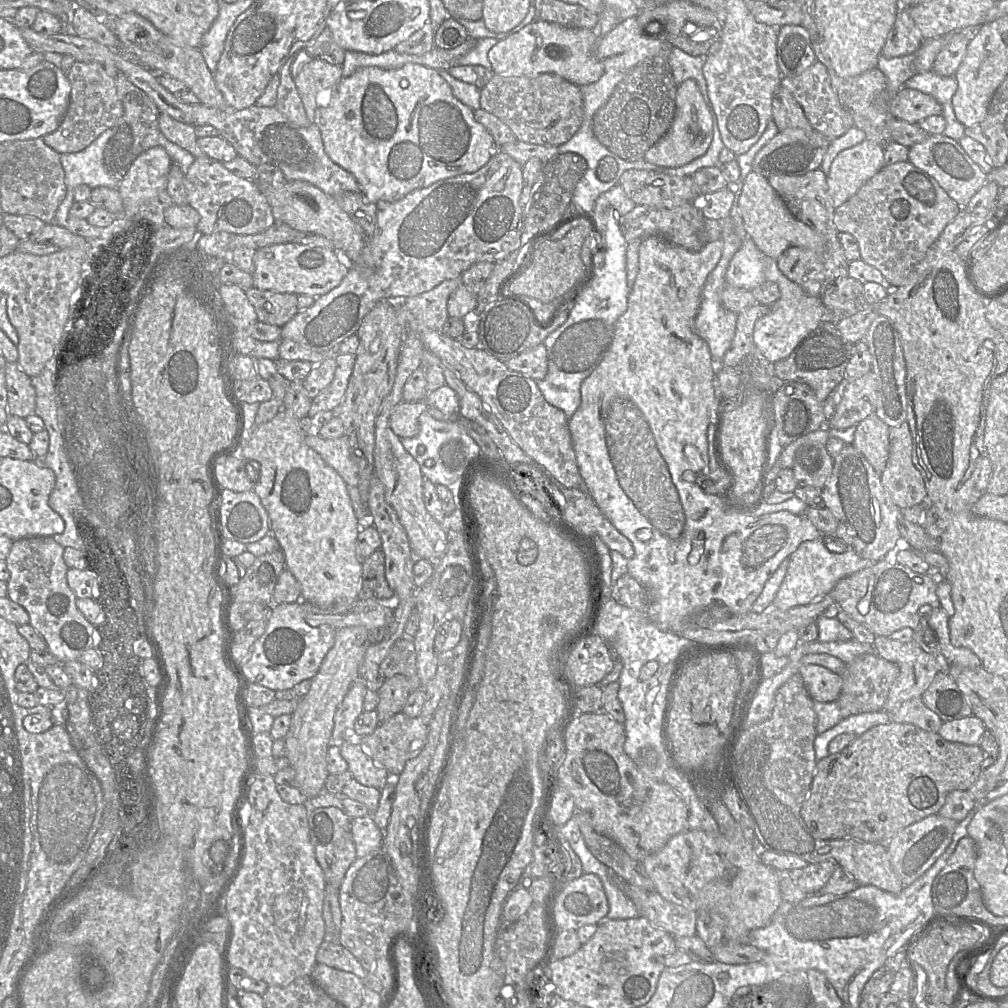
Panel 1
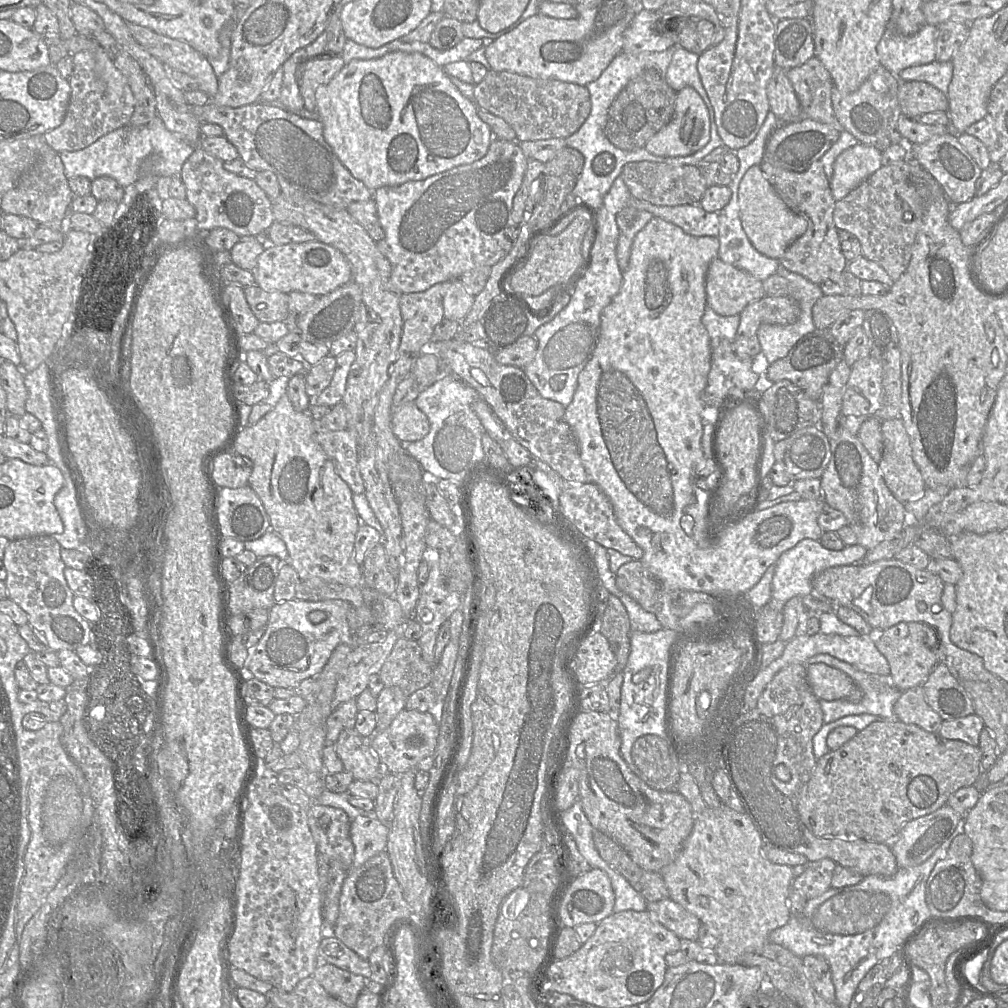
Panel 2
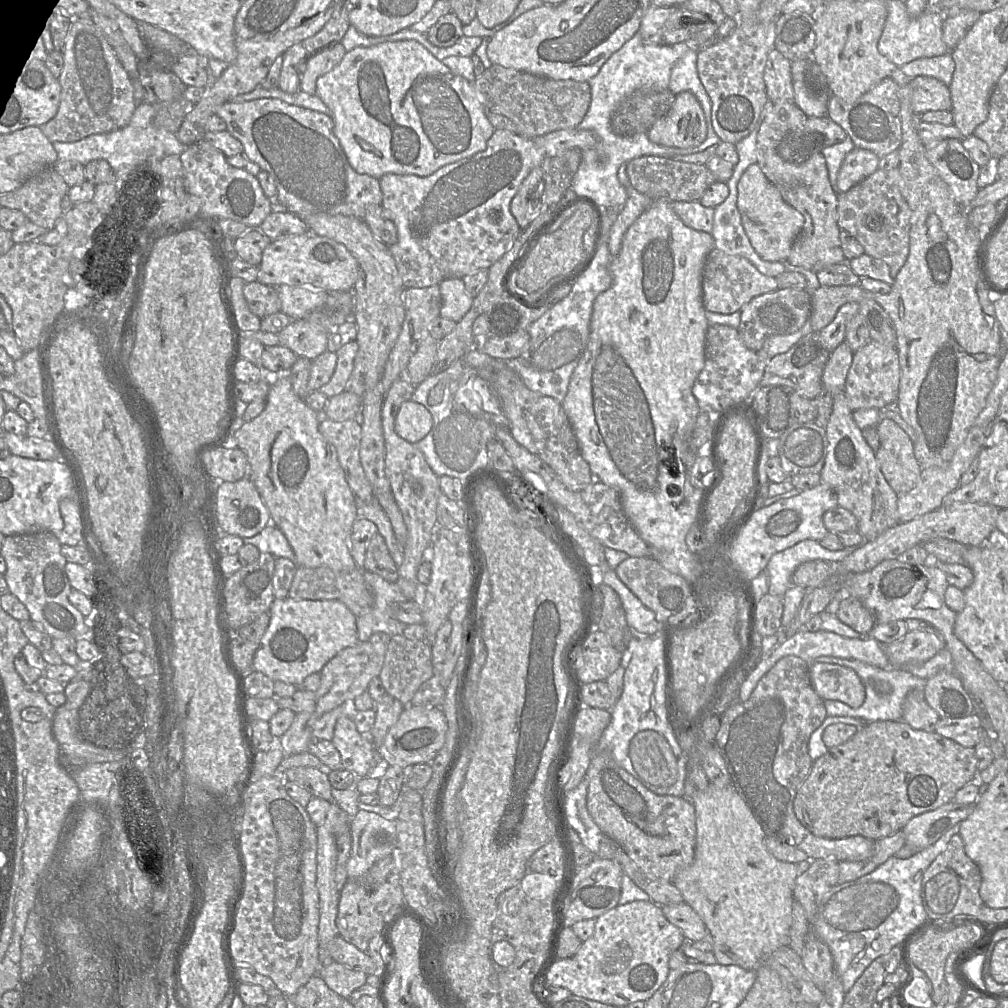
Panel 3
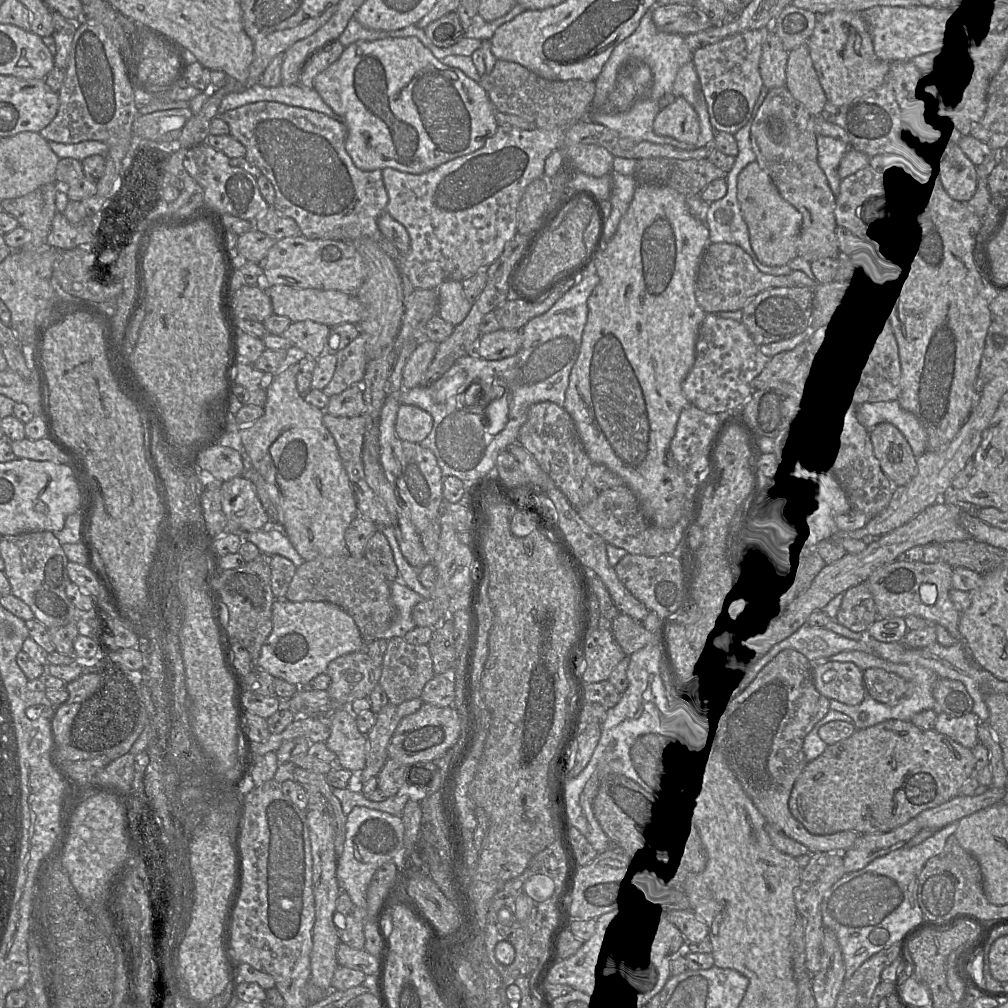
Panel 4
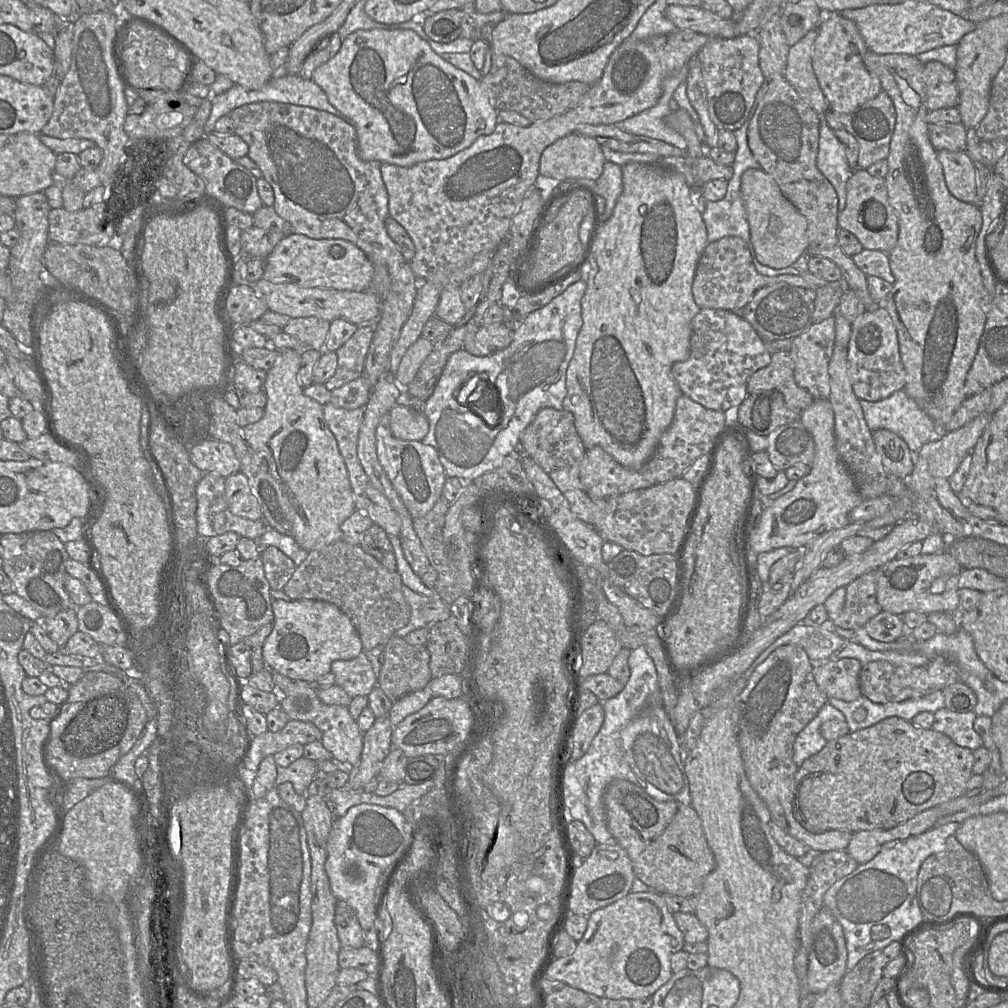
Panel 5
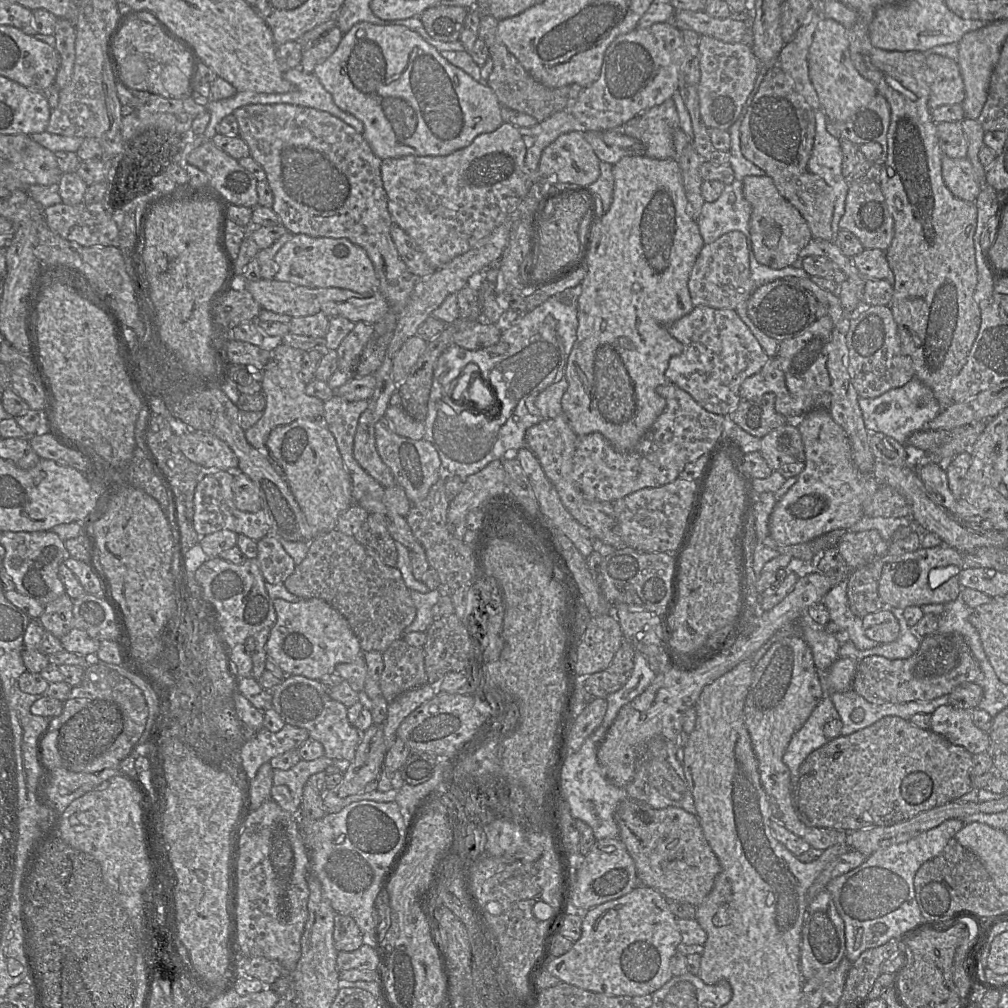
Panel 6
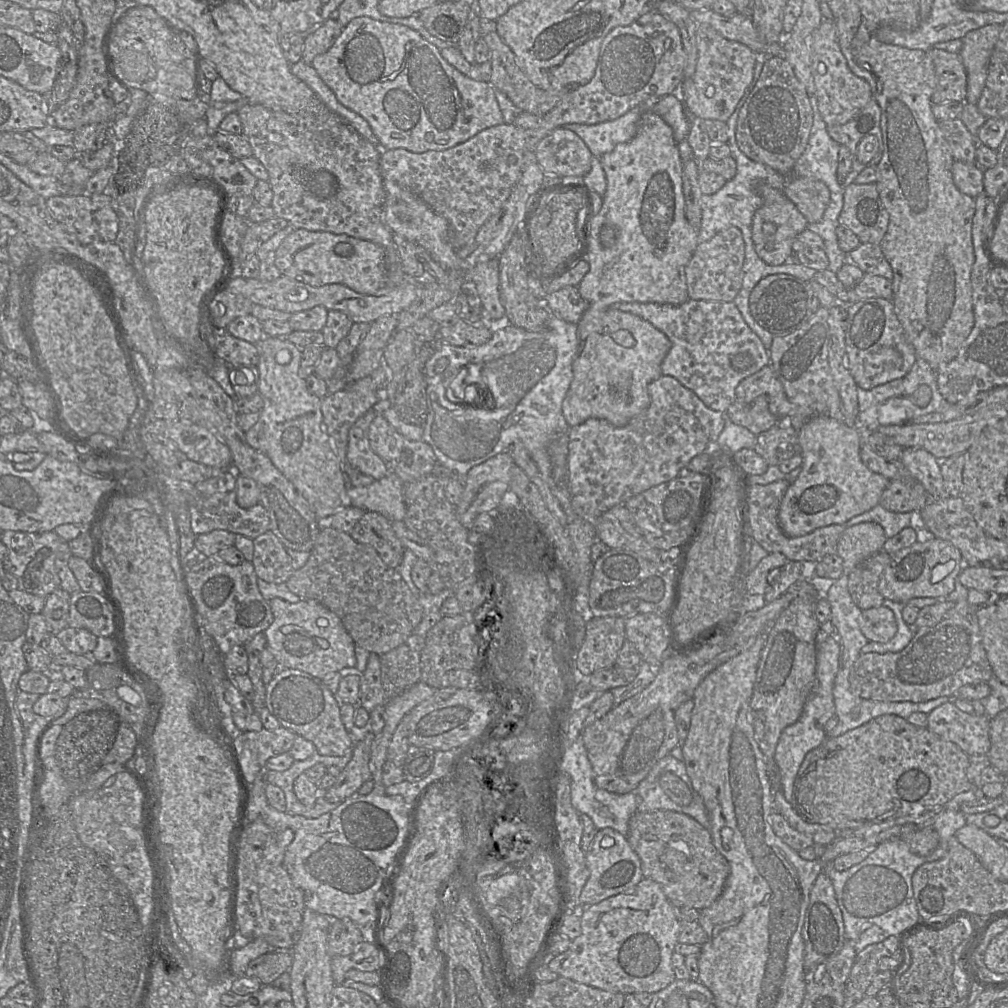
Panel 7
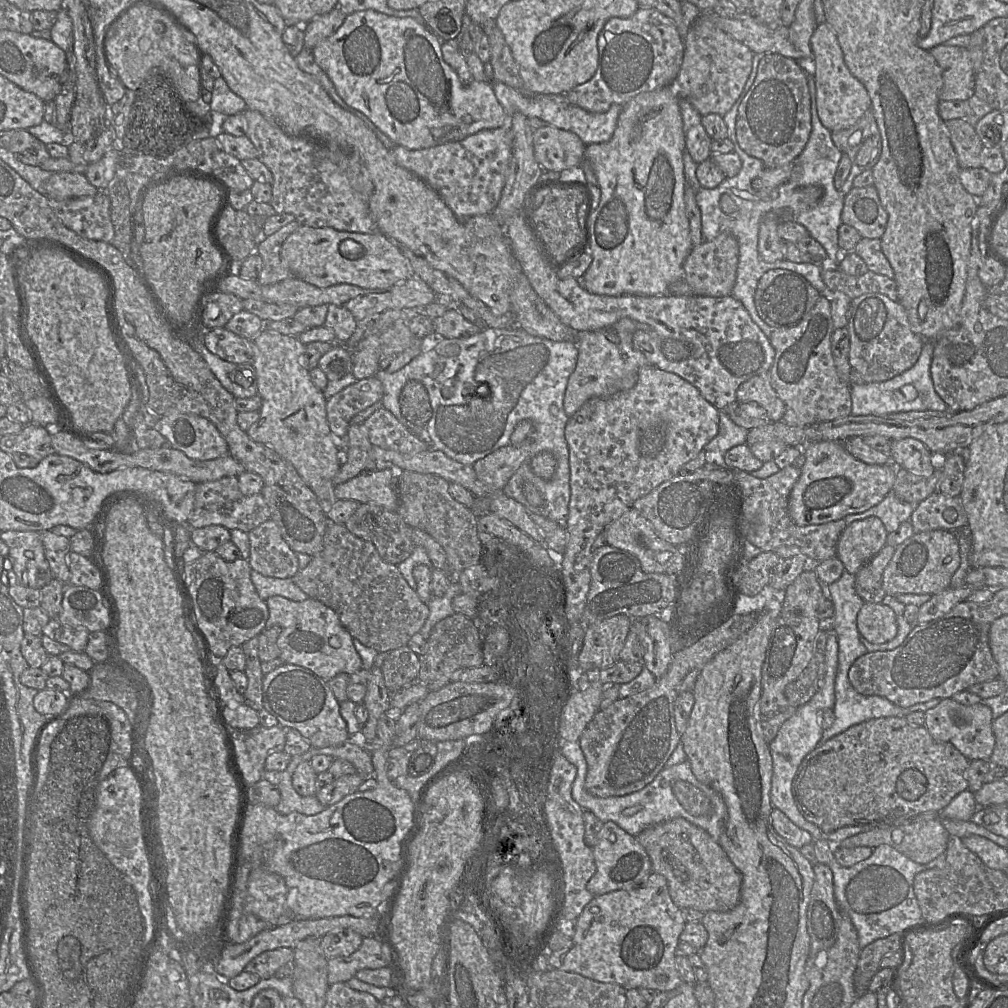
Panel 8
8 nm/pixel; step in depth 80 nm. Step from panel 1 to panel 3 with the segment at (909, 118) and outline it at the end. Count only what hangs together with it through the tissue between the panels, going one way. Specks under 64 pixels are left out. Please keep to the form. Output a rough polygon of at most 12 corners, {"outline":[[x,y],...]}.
{"outline":[[936,78],[909,80],[916,115],[951,111],[950,88]]}

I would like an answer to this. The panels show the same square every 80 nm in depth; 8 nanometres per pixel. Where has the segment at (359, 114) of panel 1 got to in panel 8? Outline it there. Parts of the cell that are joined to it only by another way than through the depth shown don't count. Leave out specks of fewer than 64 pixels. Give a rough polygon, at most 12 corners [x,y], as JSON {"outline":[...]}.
{"outline":[[354,12],[312,52],[396,146],[506,126],[414,18]]}

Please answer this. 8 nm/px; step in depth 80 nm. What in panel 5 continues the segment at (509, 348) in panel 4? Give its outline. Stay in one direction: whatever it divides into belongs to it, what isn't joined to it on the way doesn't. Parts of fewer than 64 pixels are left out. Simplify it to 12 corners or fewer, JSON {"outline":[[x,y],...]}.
{"outline":[[505,324],[482,325],[464,348],[489,356],[507,348],[513,331]]}

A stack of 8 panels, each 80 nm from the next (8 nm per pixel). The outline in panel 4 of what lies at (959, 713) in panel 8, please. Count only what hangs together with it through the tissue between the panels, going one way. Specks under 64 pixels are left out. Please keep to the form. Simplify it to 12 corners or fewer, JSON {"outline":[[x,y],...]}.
{"outline":[[937,712],[934,730],[965,748],[978,741],[978,716]]}

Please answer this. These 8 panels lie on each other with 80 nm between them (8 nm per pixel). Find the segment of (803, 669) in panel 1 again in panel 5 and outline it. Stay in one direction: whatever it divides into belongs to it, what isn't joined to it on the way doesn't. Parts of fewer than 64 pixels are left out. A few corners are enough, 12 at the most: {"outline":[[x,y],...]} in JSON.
{"outline":[[829,660],[814,667],[828,698],[852,702],[862,695],[861,662]]}

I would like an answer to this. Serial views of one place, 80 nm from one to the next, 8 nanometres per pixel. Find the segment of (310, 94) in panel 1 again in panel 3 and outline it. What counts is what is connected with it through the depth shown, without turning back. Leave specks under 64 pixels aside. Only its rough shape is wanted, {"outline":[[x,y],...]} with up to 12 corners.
{"outline":[[338,42],[309,57],[299,91],[316,94],[317,79],[346,52]]}

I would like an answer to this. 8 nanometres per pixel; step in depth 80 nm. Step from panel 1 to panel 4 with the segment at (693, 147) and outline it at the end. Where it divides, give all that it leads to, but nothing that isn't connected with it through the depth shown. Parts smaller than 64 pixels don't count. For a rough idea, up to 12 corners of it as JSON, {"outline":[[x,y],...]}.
{"outline":[[675,97],[654,119],[660,136],[696,144],[698,114]]}

